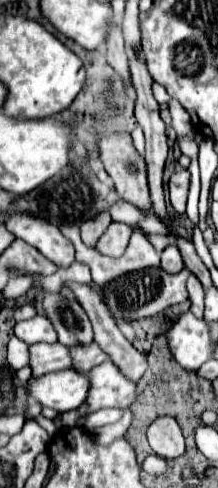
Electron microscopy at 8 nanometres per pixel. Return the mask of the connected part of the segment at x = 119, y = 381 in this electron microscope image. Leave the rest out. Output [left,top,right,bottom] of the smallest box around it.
[52,362,136,428]

